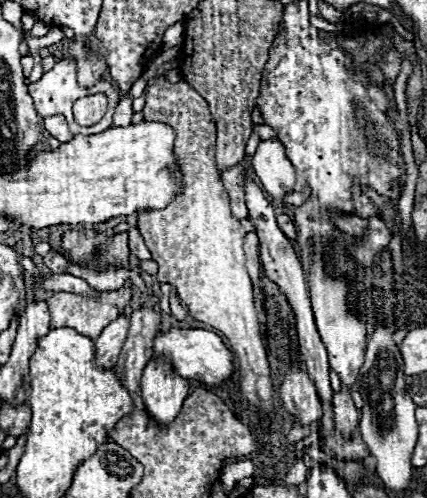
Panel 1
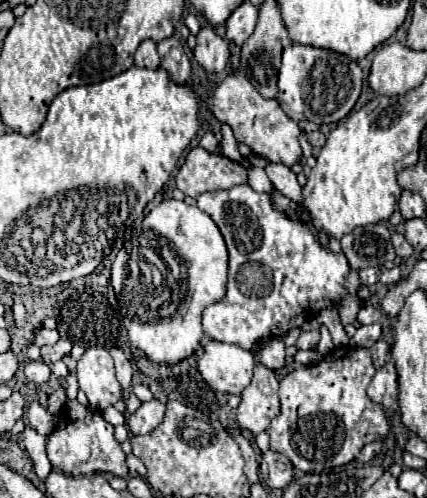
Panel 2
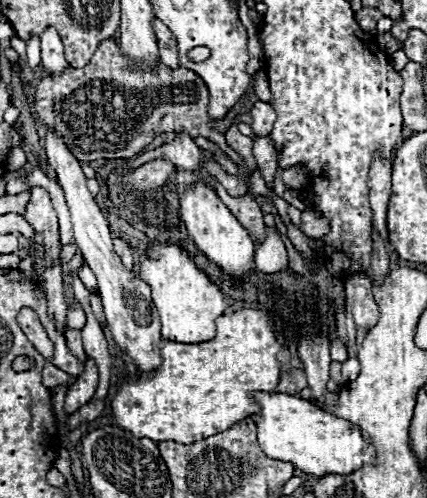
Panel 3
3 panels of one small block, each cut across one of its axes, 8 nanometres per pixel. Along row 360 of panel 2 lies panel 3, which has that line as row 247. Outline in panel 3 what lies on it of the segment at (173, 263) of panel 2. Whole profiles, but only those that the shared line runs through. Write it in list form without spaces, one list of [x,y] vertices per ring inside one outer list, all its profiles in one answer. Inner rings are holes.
[[[156,242],[148,256],[140,262],[140,278],[152,288],[152,300],[158,308],[162,320],[162,338],[184,342],[184,344],[200,344],[208,342],[216,334],[214,320],[224,314],[228,308],[228,300],[214,286],[208,276],[196,268],[196,264],[182,252],[180,246],[160,244]]]

